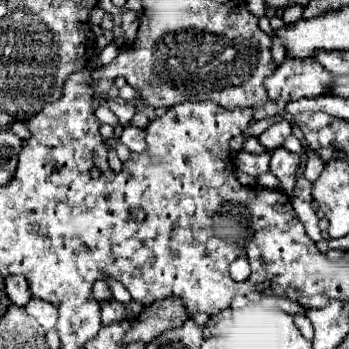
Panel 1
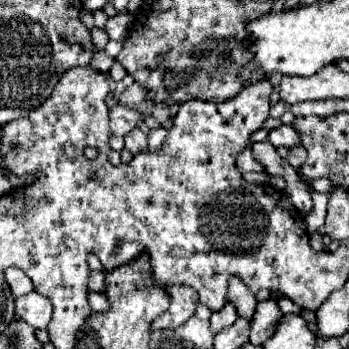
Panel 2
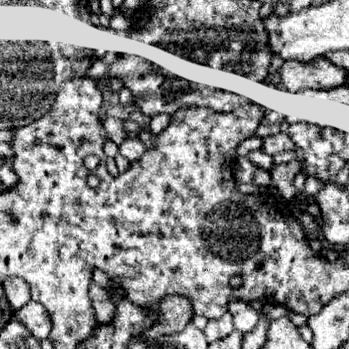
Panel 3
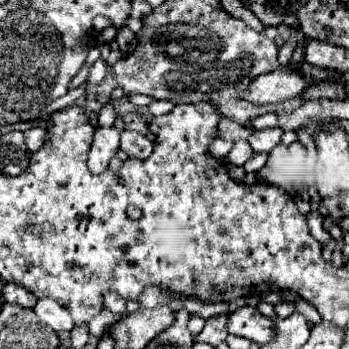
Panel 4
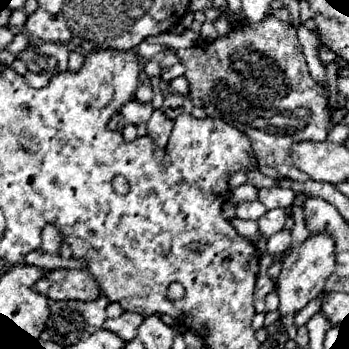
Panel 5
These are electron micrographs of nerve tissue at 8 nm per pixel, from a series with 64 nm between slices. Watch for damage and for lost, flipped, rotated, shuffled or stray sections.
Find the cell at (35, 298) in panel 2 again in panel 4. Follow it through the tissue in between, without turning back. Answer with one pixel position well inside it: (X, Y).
(52, 314)

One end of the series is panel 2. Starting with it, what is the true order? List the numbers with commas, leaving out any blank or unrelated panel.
2, 3, 1, 5, 4

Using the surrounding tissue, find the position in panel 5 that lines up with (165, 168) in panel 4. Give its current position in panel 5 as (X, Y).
(170, 164)

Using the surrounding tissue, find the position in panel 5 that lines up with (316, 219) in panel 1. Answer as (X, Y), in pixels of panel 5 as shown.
(268, 290)

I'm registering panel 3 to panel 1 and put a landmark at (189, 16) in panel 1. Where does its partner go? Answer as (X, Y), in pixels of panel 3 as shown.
(191, 9)

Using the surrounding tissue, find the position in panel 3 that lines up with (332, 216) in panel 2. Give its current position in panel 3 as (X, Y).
(331, 220)

